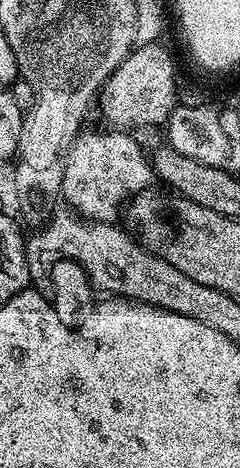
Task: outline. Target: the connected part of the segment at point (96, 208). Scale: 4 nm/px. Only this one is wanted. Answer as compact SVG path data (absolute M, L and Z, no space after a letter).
M125 131L109 133L78 133L69 154L65 157L65 170L61 184L61 197L72 212L87 221L113 223L118 220L123 206L134 193L142 193L154 184L155 174L152 164L130 134Z

